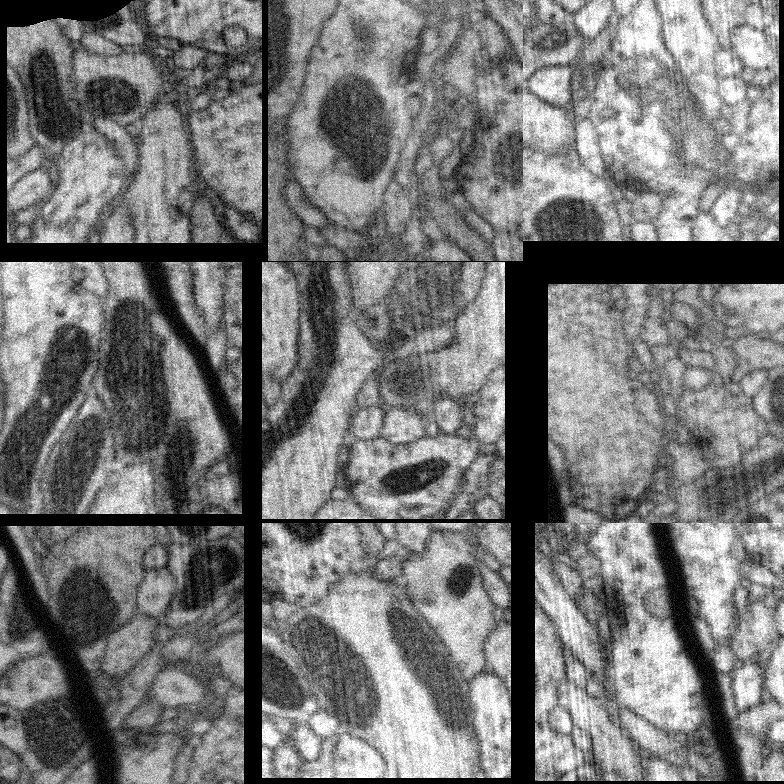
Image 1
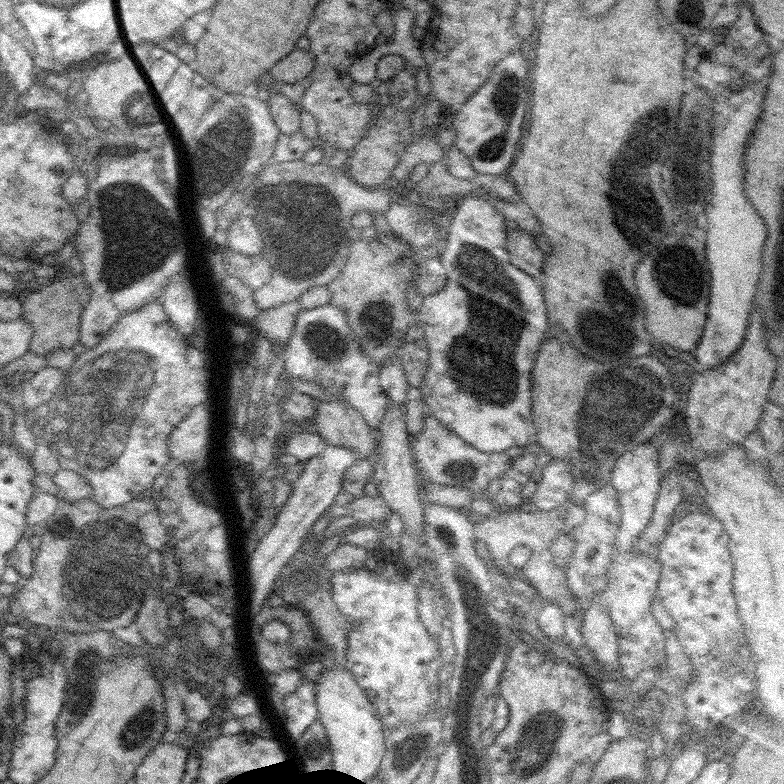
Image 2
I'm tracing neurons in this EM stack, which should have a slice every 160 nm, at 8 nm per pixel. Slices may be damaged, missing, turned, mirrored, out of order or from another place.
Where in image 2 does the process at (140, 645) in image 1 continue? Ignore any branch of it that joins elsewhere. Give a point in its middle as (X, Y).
(341, 426)

